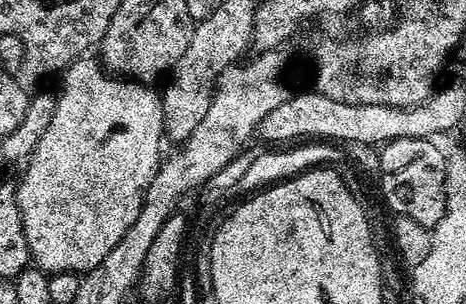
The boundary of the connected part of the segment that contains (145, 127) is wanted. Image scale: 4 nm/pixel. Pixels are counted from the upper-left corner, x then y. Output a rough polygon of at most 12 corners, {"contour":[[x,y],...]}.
{"contour":[[77,57],[18,178],[31,261],[83,276],[138,220],[160,94]]}

